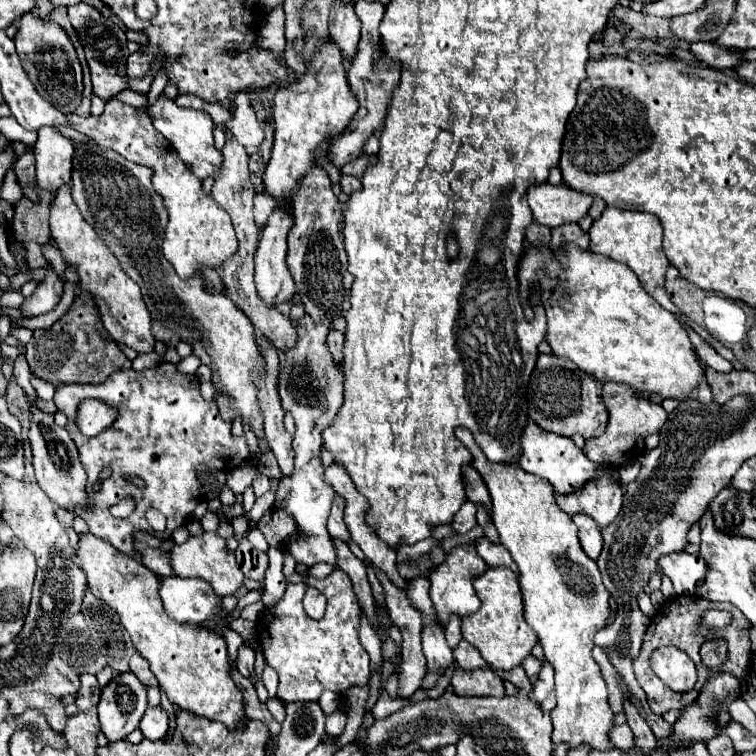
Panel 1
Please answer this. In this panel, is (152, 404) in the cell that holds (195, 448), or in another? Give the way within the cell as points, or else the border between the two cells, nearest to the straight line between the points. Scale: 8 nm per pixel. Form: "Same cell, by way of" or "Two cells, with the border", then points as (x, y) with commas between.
Same cell, by way of (183, 446), (179, 426)

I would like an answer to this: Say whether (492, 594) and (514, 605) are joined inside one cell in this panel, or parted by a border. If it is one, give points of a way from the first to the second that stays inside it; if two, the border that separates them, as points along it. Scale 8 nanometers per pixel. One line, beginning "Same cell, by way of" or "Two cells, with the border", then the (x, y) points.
Same cell, by way of (503, 597)

